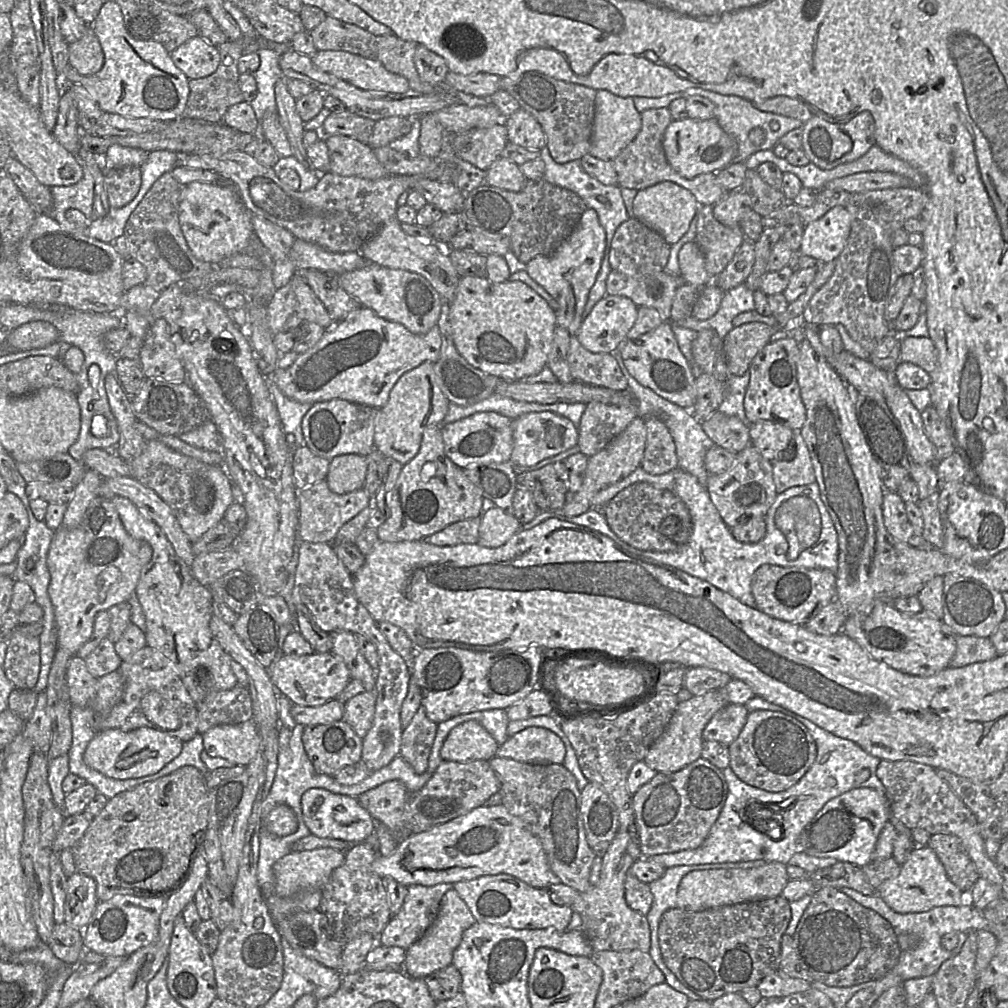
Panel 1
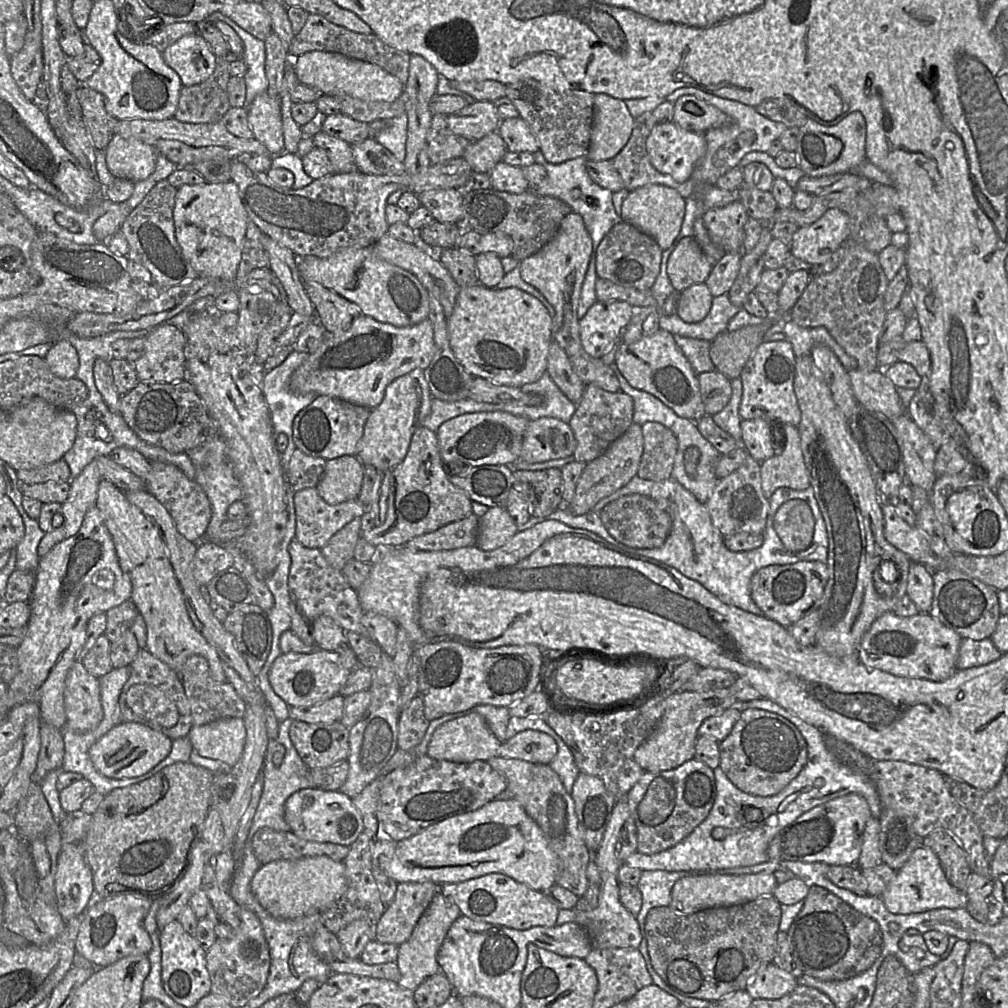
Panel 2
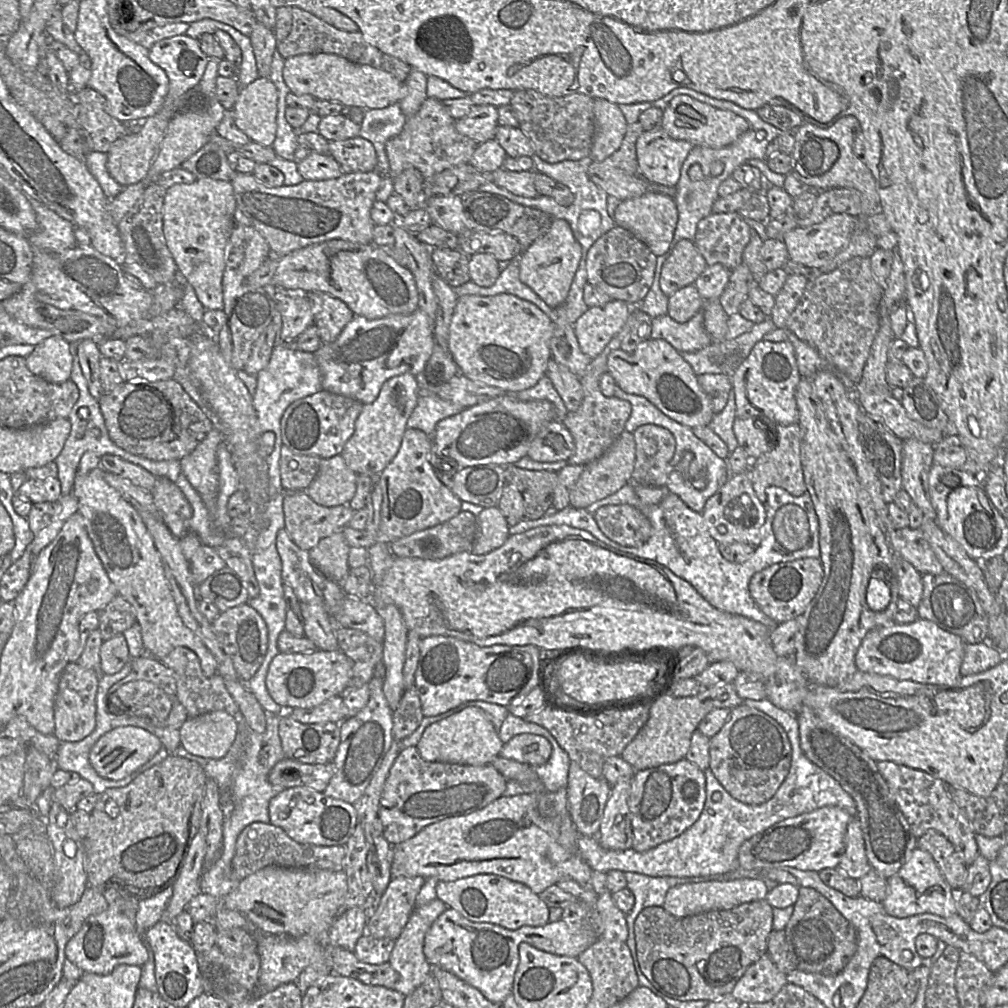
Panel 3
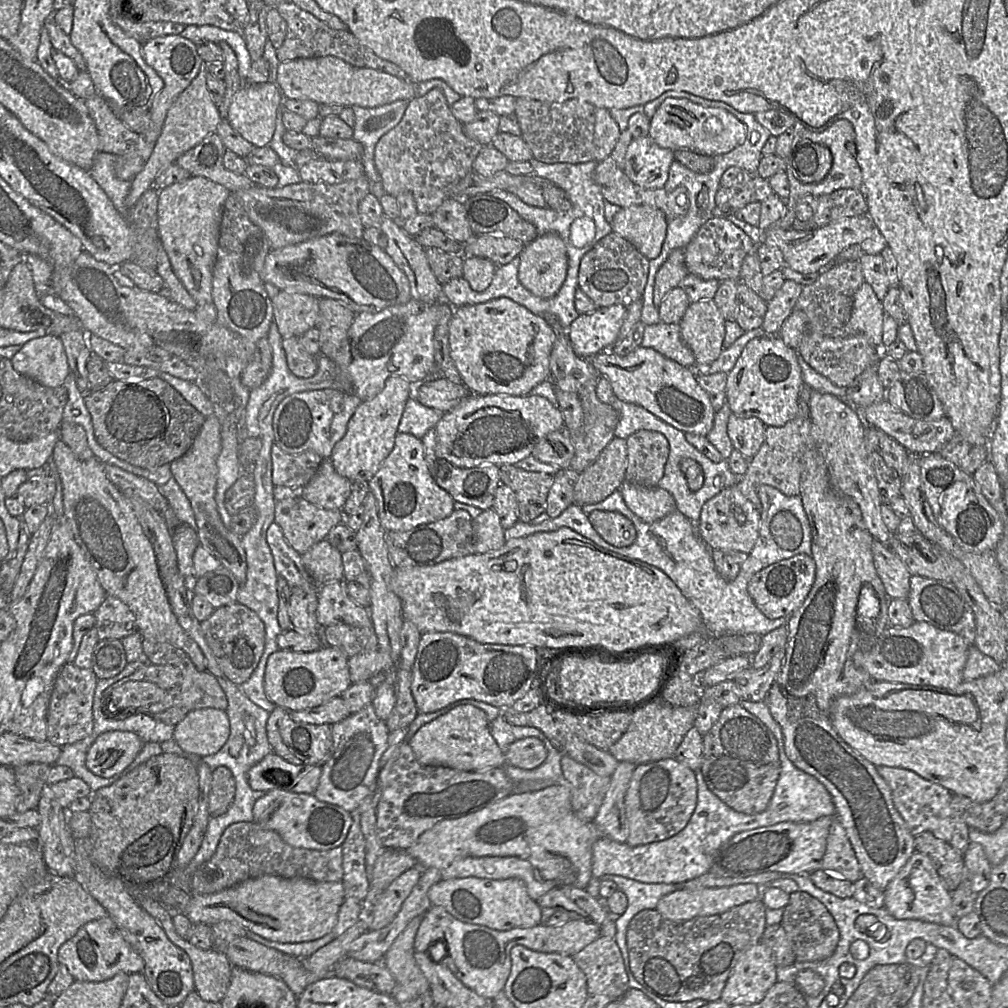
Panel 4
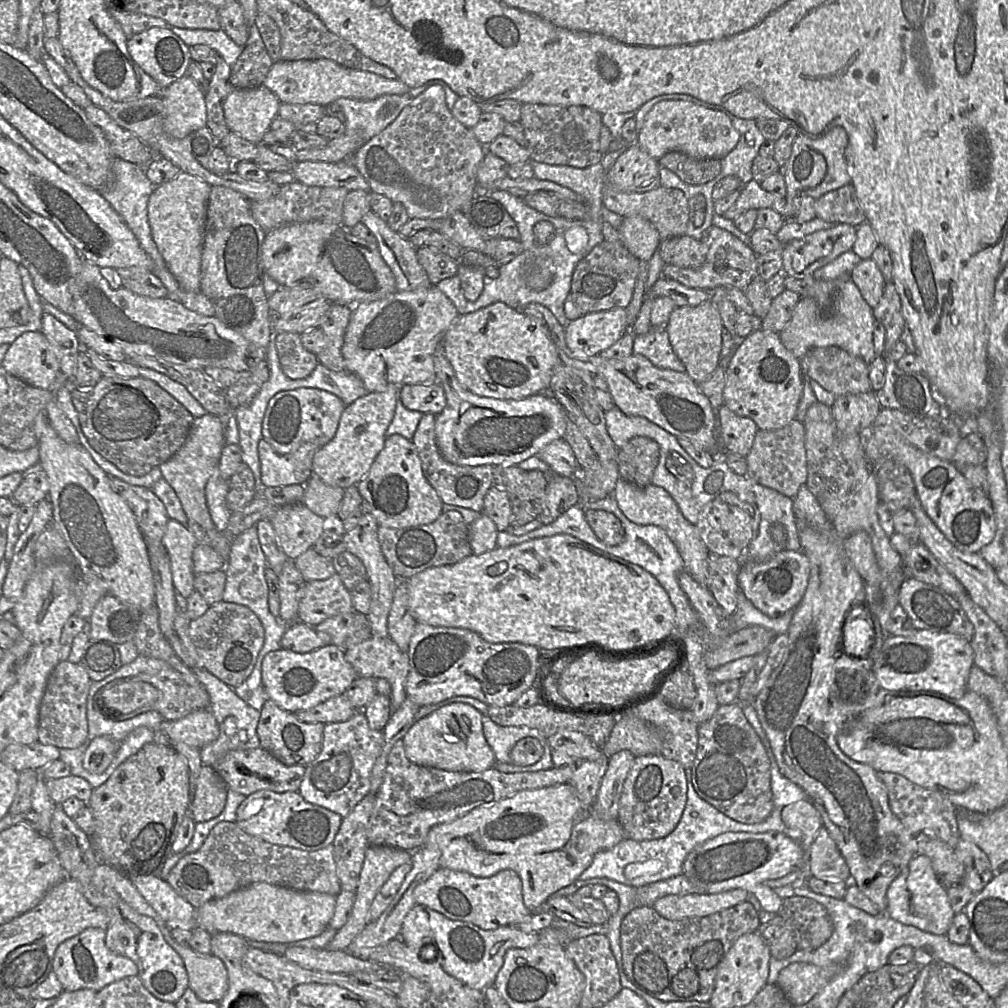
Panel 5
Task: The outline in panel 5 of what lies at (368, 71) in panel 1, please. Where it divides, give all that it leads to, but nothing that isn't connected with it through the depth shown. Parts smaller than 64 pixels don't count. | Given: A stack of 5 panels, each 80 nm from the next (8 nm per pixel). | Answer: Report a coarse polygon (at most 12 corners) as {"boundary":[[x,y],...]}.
{"boundary":[[330,59],[279,60],[262,83],[280,103],[406,95],[399,79]]}

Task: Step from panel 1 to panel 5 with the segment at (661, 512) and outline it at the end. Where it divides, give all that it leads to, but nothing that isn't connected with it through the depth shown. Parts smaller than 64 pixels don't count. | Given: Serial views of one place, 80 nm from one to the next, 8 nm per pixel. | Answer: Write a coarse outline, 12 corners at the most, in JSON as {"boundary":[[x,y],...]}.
{"boundary":[[588,509],[585,517],[606,545],[625,539],[621,521],[611,512]]}

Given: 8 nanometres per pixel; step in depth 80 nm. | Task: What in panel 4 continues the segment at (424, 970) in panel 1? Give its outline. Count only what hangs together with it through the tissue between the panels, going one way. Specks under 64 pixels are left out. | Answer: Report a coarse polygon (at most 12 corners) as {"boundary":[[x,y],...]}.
{"boundary":[[423,915],[409,922],[381,961],[398,1004],[429,990],[414,958]]}

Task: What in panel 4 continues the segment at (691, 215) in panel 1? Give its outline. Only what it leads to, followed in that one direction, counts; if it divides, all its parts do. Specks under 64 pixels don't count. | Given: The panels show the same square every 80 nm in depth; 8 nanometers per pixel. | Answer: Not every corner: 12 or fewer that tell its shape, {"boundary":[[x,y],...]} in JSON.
{"boundary":[[647,205],[621,208],[612,232],[649,260],[660,255],[665,214]]}

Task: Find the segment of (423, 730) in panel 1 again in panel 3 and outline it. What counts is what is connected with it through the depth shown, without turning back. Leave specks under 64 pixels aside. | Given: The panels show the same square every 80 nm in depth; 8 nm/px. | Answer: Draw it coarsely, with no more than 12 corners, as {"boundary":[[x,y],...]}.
{"boundary":[[415,687],[393,711],[396,741],[410,736],[424,715]]}

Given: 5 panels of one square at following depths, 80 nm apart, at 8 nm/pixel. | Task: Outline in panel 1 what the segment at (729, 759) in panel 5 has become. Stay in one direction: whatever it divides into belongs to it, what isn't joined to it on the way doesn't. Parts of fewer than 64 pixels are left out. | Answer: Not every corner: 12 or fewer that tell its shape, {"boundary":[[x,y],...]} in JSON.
{"boundary":[[750,711],[729,746],[746,784],[781,792],[817,757],[807,728]]}

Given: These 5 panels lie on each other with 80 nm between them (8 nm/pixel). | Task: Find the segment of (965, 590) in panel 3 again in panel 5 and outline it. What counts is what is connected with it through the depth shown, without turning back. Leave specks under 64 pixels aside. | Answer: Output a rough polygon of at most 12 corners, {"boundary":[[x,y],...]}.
{"boundary":[[907,577],[898,604],[916,630],[970,642],[974,626],[959,601]]}

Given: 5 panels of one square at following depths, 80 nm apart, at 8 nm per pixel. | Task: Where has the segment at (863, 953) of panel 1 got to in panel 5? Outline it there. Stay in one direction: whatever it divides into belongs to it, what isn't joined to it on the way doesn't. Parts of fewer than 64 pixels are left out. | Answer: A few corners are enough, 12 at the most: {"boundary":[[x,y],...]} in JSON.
{"boundary":[[791,896],[780,910],[797,950],[815,950],[833,934],[826,908]]}

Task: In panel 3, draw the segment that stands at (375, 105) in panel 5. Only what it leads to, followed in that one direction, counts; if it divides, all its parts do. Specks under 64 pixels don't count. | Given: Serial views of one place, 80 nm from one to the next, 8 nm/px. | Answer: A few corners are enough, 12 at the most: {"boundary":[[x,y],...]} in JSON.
{"boundary":[[400,102],[364,110],[359,136],[374,145],[388,176],[385,144],[406,120]]}

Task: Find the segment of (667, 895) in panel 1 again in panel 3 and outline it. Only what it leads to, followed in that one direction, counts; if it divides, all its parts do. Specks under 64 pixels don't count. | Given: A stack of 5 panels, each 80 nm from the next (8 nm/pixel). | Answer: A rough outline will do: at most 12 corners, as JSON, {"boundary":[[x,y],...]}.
{"boundary":[[625,873],[635,896],[626,916],[626,941],[634,961],[634,923],[651,906],[662,907],[667,892],[703,877],[650,877]]}

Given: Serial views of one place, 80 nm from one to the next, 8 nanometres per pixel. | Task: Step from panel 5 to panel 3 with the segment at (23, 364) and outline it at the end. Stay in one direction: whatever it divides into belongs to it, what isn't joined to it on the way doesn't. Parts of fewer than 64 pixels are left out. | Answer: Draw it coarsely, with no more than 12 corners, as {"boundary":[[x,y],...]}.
{"boundary":[[51,336],[25,360],[34,375],[58,384],[70,379],[70,343]]}

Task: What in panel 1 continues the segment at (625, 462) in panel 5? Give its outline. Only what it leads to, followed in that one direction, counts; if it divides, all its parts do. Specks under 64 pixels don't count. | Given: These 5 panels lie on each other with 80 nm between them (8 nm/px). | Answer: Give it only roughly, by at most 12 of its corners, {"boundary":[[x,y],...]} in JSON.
{"boundary":[[657,417],[645,419],[640,466],[652,475],[678,467],[676,445]]}

